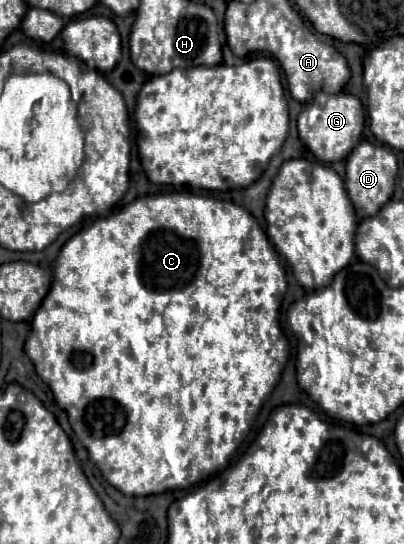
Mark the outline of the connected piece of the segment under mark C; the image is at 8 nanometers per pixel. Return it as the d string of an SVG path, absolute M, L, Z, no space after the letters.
M192 193L146 195L136 199L132 205L128 203L115 210L108 217L92 220L80 233L76 233L58 253L51 286L50 293L31 320L24 351L32 359L38 377L50 385L56 403L68 413L70 427L86 447L90 459L102 471L102 477L124 495L144 497L166 493L170 489L188 489L200 485L208 475L222 471L248 435L254 415L278 383L288 359L288 341L278 323L280 301L286 293L286 275L280 267L278 254L256 219L233 202L210 196Z

